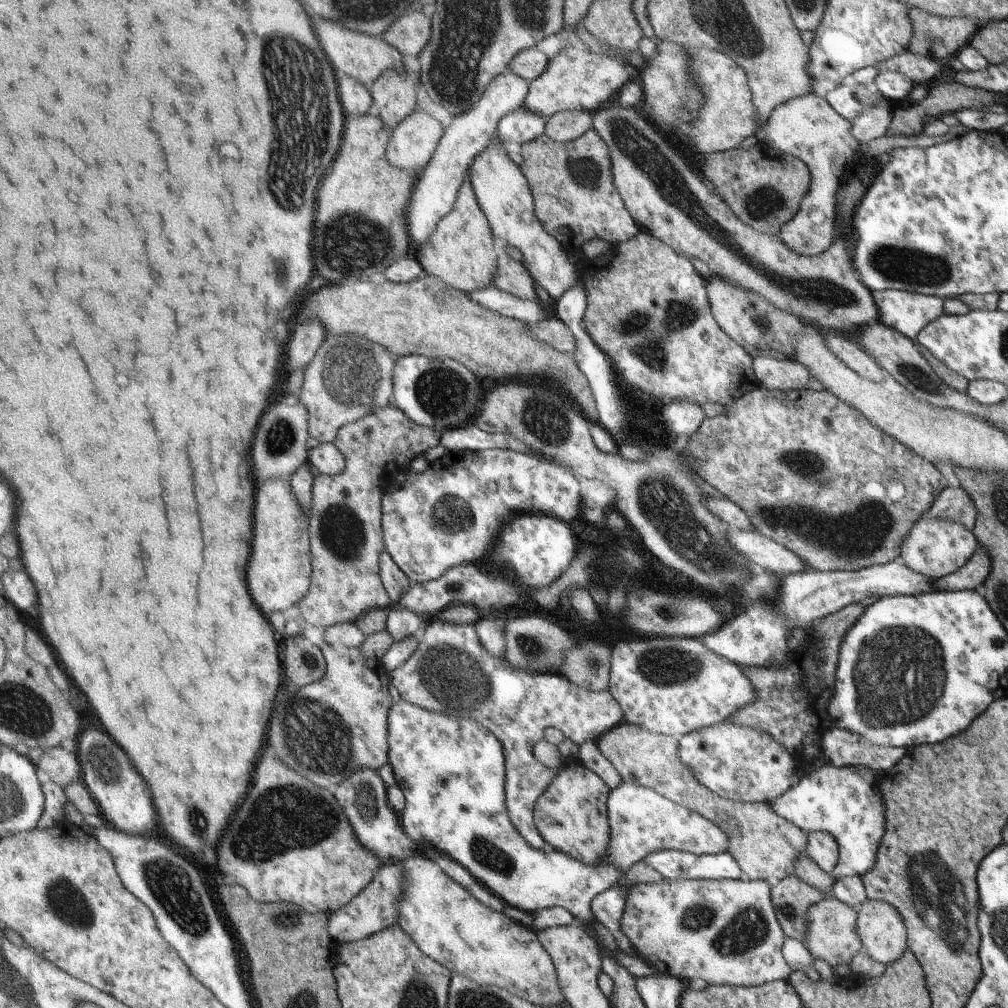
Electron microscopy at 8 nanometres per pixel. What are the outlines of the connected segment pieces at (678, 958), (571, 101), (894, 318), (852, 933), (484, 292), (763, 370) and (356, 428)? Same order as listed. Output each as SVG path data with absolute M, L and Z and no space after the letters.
M745 877L738 880L662 880L662 882L652 882L652 884L634 884L634 888L628 894L628 902L626 902L626 910L622 914L622 924L620 924L622 932L632 940L630 944L634 946L634 950L640 956L646 958L653 963L658 972L663 974L672 974L681 977L686 981L693 978L701 978L708 985L713 986L762 986L766 982L772 980L788 980L791 976L790 968L786 963L784 956L784 946L786 940L785 929L782 928L781 922L778 921L777 912L772 904L772 886L769 881L751 880Z
M566 43L552 58L548 58L546 68L530 82L524 106L531 111L551 117L557 112L580 111L593 113L600 110L603 102L608 102L614 93L630 80L628 66L618 56L601 56L596 52L584 52Z
M882 290L873 293L880 310L880 321L903 336L915 340L926 327L945 314L946 298L925 296L904 290Z
M833 896L810 906L806 912L804 944L813 960L823 960L831 967L848 965L858 952L863 951L862 941L857 935L857 909Z
M486 287L468 294L472 300L483 307L510 318L523 320L528 324L539 323L552 318L548 310L538 303L538 298L532 300L521 299L496 287Z
M772 356L753 358L757 385L769 390L799 390L808 387L810 372L794 360L778 360Z
M398 407L381 408L365 419L350 423L342 430L338 446L347 456L347 470L342 475L325 475L315 478L313 505L311 506L311 540L314 564L313 587L300 603L300 610L307 622L319 627L338 623L354 623L368 611L382 609L390 614L393 604L379 575L379 556L385 551L384 533L381 527L381 496L386 484L393 482L396 475L409 468L416 455L426 453L441 442L442 432L438 429L417 425Z

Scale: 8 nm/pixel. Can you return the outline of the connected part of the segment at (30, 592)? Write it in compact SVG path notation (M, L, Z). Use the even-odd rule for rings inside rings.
M10 570L3 575L4 589L8 593L8 599L16 604L17 608L24 612L36 612L40 608L38 600L38 590L36 584L32 582L28 572L18 572Z

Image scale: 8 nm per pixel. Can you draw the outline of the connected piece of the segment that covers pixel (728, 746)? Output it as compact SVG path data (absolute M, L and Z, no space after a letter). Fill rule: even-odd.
M728 722L683 735L680 758L705 788L720 797L746 803L770 802L796 786L807 774L799 761L764 730Z

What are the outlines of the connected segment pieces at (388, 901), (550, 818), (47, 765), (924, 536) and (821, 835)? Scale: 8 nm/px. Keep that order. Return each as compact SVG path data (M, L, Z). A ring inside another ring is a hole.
M396 864L384 865L378 868L373 882L366 887L350 905L341 908L331 916L330 935L338 939L341 944L362 940L390 928L398 923L398 902L404 892L404 870Z
M579 760L566 761L557 769L554 782L537 800L533 812L537 830L542 832L542 836L546 836L549 848L552 846L558 852L566 852L576 860L582 860L582 864L586 866L606 860L610 842L609 816L606 812L609 790L606 782Z
M71 745L47 749L39 768L43 769L47 778L66 790L74 782L82 780L84 772L78 752Z
M928 514L918 518L910 533L902 540L900 558L906 564L906 568L912 572L928 577L930 579L942 578L957 572L965 566L976 554L979 541L974 536L974 532L970 528L964 528L964 524L960 522L952 522L952 520L940 520Z
M814 832L808 834L807 845L808 856L814 860L824 872L833 876L834 868L837 867L841 856L841 849L838 848L838 840L834 834L828 832Z

